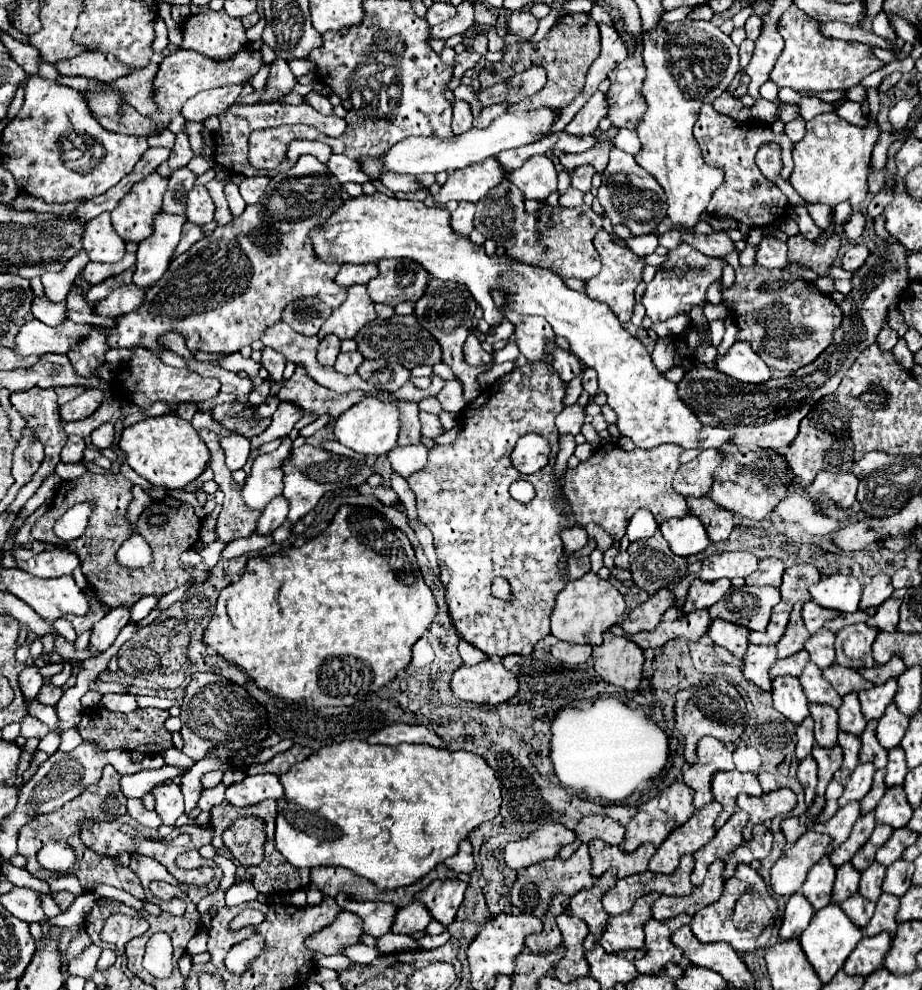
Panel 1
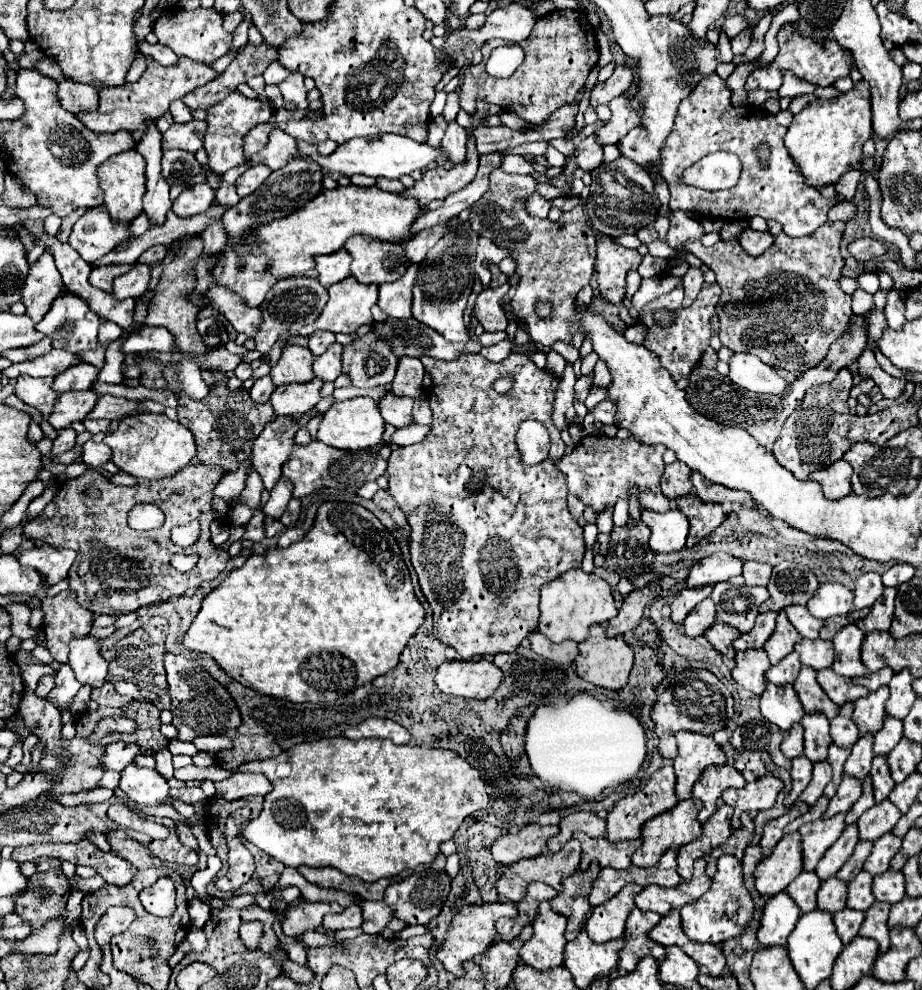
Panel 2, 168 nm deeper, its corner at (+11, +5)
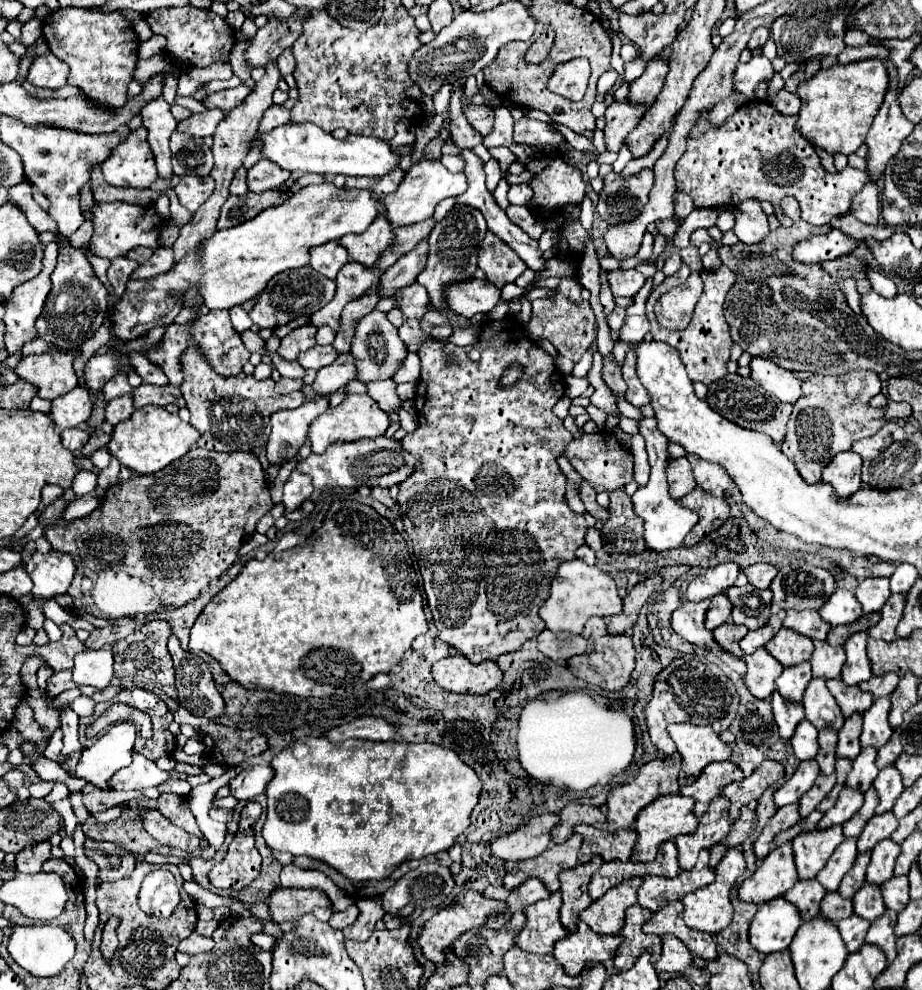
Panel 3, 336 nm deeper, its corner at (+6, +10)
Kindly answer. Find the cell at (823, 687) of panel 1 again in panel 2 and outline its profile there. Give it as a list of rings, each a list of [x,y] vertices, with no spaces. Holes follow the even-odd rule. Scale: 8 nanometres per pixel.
[[[803,666],[799,670],[799,676],[793,686],[795,686],[795,692],[797,692],[799,702],[803,704],[805,712],[823,712],[827,718],[833,718],[839,712],[839,706],[831,704],[831,700],[827,700],[827,694],[823,692],[823,688],[819,688],[817,674],[813,668]]]

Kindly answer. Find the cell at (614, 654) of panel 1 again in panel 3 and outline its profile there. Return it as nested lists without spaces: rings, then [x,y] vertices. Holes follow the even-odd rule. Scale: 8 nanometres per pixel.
[[[592,617],[588,619],[582,637],[588,641],[586,653],[574,655],[568,659],[568,669],[578,677],[584,679],[590,685],[608,689],[608,691],[620,691],[622,687],[628,685],[630,675],[634,671],[634,645],[632,639],[626,635],[610,635],[606,631],[606,621],[602,617]]]

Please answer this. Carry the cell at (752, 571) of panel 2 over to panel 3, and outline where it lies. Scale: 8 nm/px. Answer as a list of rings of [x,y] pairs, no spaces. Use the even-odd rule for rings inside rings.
[[[756,563],[756,565],[746,567],[744,573],[746,573],[750,585],[754,585],[756,589],[768,589],[772,579],[776,577],[778,569],[774,565],[768,565],[768,563]]]

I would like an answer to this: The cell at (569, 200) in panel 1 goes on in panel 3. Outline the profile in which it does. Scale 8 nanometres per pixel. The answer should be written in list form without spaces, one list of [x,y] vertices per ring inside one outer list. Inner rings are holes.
[[[526,183],[512,185],[508,191],[508,201],[512,205],[526,205],[530,199],[532,199],[532,189]]]

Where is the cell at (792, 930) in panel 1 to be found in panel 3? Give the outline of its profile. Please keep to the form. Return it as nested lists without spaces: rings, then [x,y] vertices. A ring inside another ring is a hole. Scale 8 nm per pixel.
[[[774,899],[772,903],[764,903],[758,907],[756,915],[750,923],[750,943],[756,951],[768,955],[776,951],[788,949],[796,929],[802,919],[796,907],[786,899]]]

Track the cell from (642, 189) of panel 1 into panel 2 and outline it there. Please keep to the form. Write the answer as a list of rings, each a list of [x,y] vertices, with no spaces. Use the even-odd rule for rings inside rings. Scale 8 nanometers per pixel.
[[[619,156],[611,164],[601,164],[593,172],[591,194],[587,198],[587,216],[591,226],[605,236],[635,234],[637,230],[649,226],[659,216],[659,198],[653,190],[653,180],[641,166]]]

